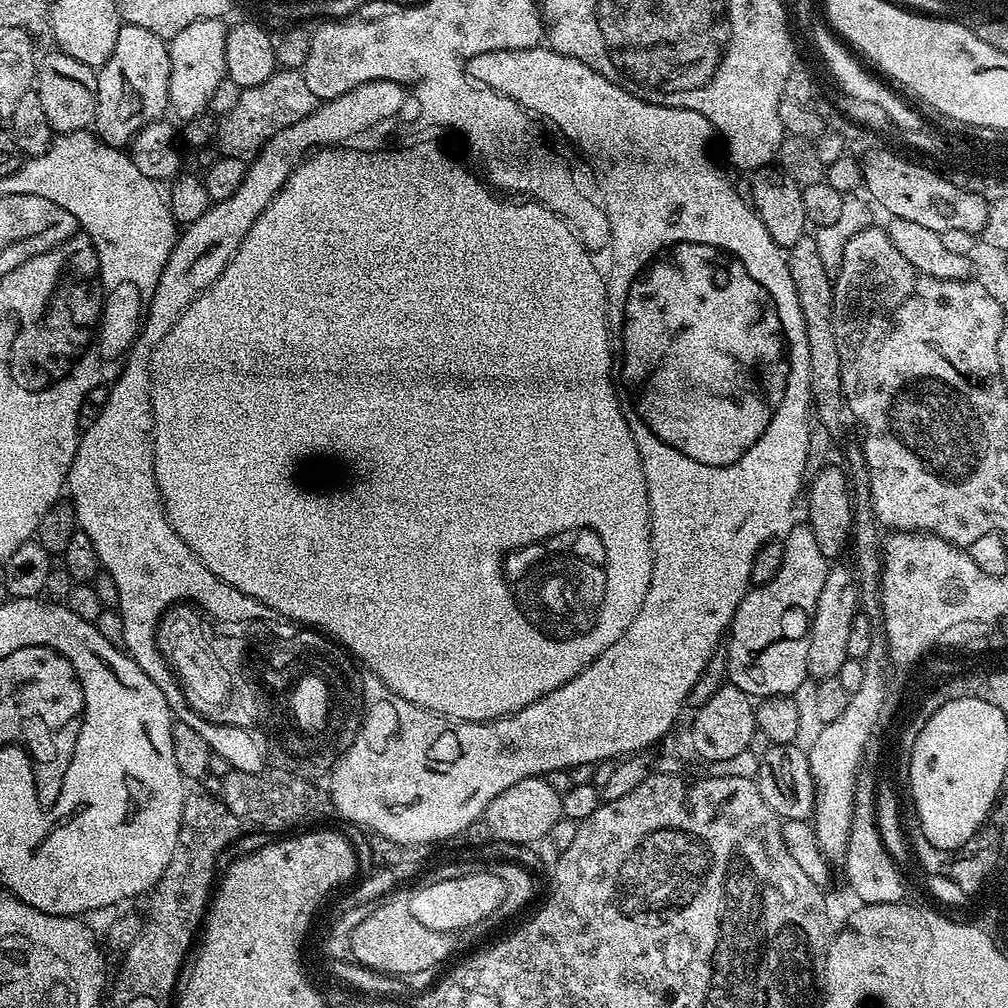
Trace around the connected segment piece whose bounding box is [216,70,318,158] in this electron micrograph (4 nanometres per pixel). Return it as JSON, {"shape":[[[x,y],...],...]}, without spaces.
{"shape":[[[278,70],[266,82],[245,88],[236,96],[234,108],[219,117],[216,130],[218,147],[225,156],[255,157],[264,143],[278,130],[306,118],[316,109],[318,98],[306,86],[300,70]]]}

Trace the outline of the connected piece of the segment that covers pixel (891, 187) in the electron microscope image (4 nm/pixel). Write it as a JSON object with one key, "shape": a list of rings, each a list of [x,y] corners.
{"shape":[[[880,152],[865,155],[862,167],[863,187],[868,188],[869,194],[889,212],[889,217],[919,222],[939,233],[946,230],[983,233],[989,206],[984,196],[970,190],[960,190],[958,186],[950,188],[942,183],[934,183],[928,179],[927,172],[912,168],[910,162],[891,160]]]}

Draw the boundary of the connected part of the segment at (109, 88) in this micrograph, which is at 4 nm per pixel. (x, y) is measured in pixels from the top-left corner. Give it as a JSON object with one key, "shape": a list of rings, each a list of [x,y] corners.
{"shape":[[[121,23],[118,42],[114,42],[114,54],[110,54],[110,58],[100,65],[96,73],[95,135],[104,143],[123,149],[133,139],[134,134],[139,133],[150,121],[161,119],[169,111],[169,82],[170,54],[167,43],[158,34],[150,34],[150,30],[142,30],[142,26]]]}

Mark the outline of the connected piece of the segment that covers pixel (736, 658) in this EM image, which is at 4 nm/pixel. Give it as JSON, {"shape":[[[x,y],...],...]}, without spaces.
{"shape":[[[807,522],[794,524],[787,529],[782,540],[784,545],[782,570],[778,570],[778,574],[774,574],[770,582],[749,587],[726,633],[727,679],[753,698],[790,696],[799,693],[798,690],[803,686],[804,680],[809,679],[808,630],[812,626],[812,615],[818,606],[818,598],[822,598],[822,586],[826,586],[830,560],[822,554],[818,538],[814,538],[812,525]]]}

